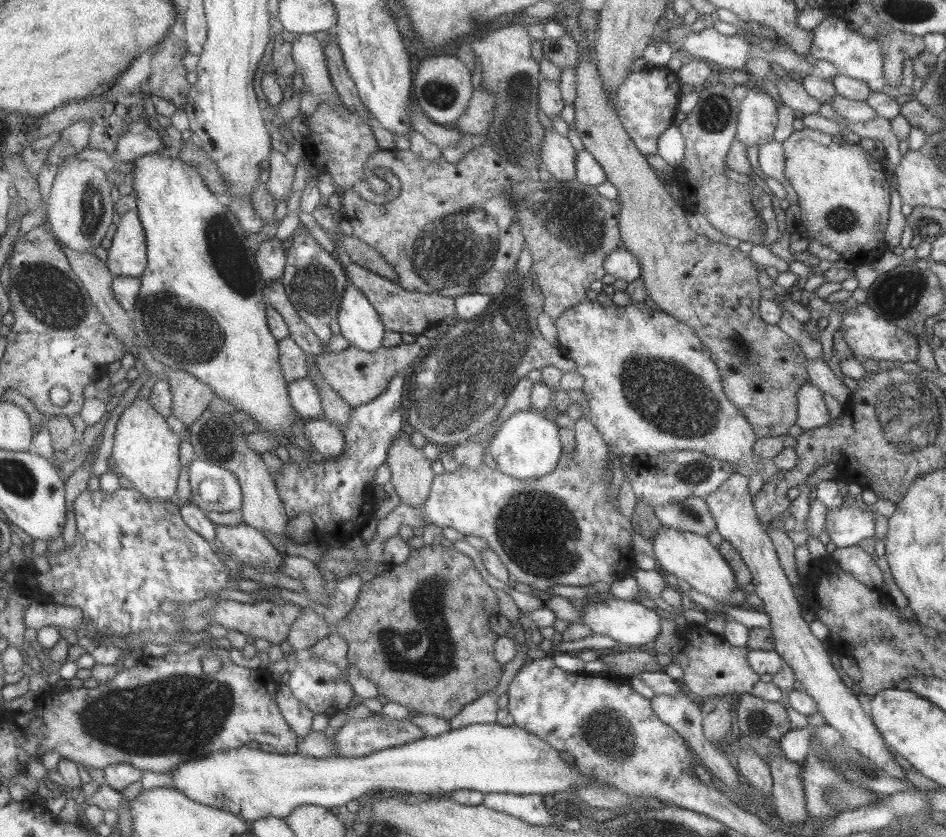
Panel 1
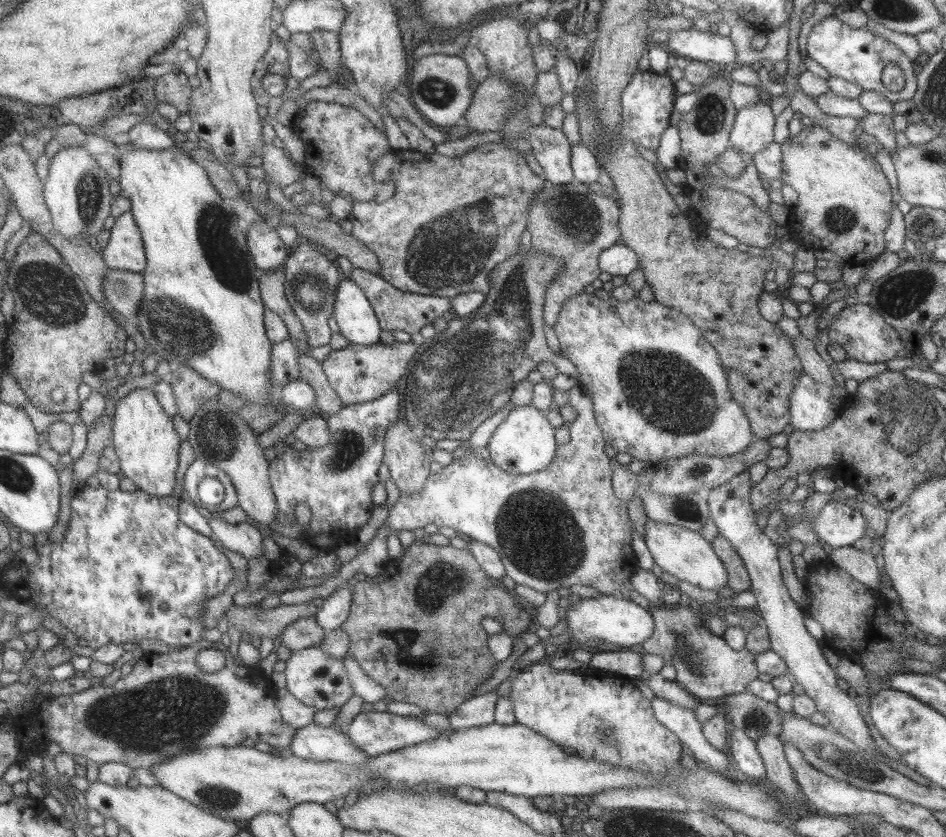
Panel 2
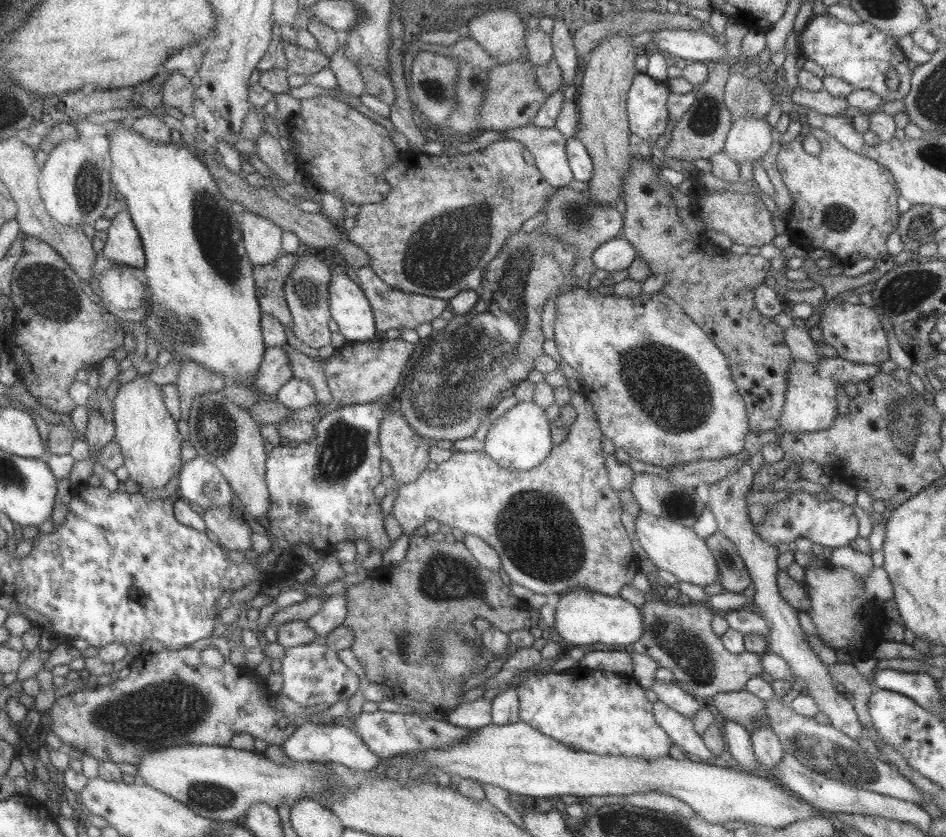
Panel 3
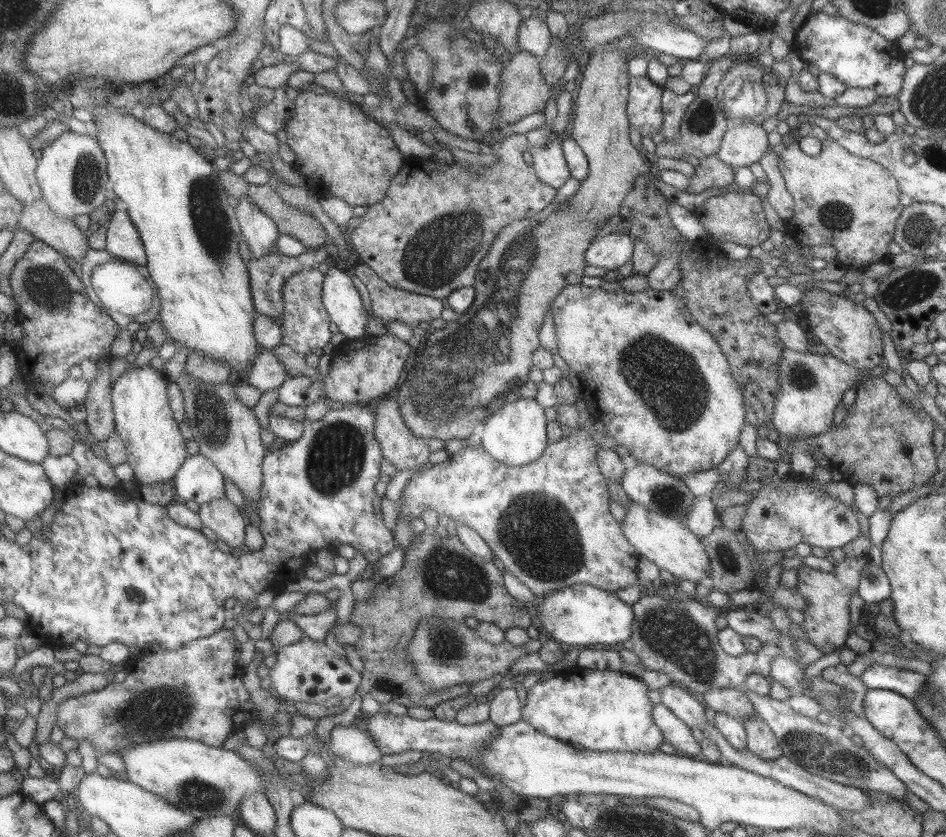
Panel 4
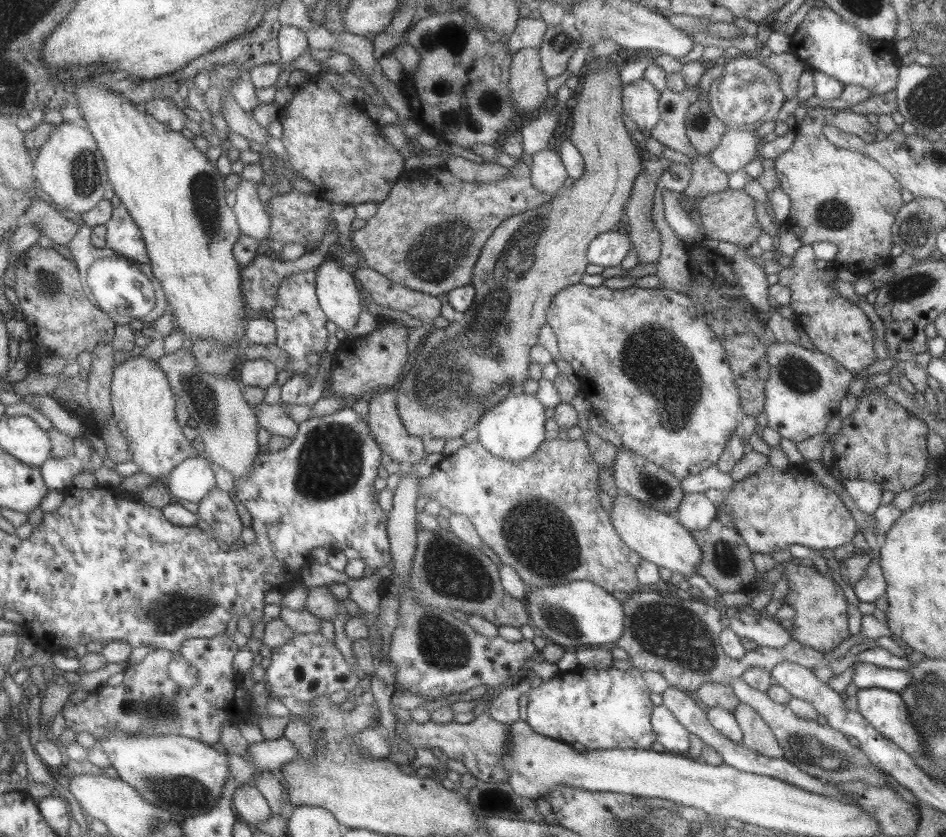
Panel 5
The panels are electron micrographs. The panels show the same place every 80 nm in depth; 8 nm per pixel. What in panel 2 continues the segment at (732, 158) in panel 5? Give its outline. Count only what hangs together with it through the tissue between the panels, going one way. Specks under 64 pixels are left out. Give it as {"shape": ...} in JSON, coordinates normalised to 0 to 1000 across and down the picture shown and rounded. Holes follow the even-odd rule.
{"shape":[[[809,117],[807,121],[782,129],[777,135],[775,153],[770,164],[770,171],[783,186],[800,184],[811,177],[818,167],[818,125]]]}

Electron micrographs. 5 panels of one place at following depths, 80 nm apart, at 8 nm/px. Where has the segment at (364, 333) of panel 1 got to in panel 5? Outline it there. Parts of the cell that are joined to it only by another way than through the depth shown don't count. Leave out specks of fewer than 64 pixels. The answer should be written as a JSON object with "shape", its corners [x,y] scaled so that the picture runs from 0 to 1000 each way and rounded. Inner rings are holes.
{"shape":[[[341,312],[333,320],[333,351],[338,369],[342,373],[346,384],[351,385],[356,392],[366,398],[376,388],[377,375],[382,373],[379,352],[373,338],[374,330],[371,324],[359,320],[353,312]]]}

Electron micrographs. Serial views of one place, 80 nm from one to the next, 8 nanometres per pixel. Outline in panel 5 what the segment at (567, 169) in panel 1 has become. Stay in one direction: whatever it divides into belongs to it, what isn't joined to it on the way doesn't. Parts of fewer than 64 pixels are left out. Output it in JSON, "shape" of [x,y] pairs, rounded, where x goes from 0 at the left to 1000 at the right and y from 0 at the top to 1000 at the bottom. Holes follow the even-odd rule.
{"shape":[[[576,177],[562,185],[560,219],[563,225],[585,233],[595,225],[597,211],[597,200],[587,180]]]}

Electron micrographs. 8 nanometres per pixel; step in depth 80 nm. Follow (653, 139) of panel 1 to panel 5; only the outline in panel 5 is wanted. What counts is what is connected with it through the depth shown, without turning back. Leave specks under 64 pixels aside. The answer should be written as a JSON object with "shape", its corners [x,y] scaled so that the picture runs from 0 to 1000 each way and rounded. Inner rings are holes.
{"shape":[[[680,92],[659,102],[656,127],[673,152],[687,157],[697,143],[697,109]]]}

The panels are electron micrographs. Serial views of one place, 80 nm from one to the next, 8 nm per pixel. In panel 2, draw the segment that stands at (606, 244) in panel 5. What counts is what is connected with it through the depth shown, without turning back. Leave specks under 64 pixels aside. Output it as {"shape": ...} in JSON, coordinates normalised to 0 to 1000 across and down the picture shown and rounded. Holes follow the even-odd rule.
{"shape":[[[652,287],[632,303],[631,315],[634,325],[661,331],[675,313],[669,299]]]}

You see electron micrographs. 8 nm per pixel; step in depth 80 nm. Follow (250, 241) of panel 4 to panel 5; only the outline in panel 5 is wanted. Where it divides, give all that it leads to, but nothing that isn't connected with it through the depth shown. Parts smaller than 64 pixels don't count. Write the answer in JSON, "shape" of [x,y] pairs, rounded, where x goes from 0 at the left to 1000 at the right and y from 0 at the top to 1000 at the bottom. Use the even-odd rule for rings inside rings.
{"shape":[[[255,214],[247,225],[247,253],[255,278],[276,289],[282,286],[284,259],[274,239],[273,221]]]}

